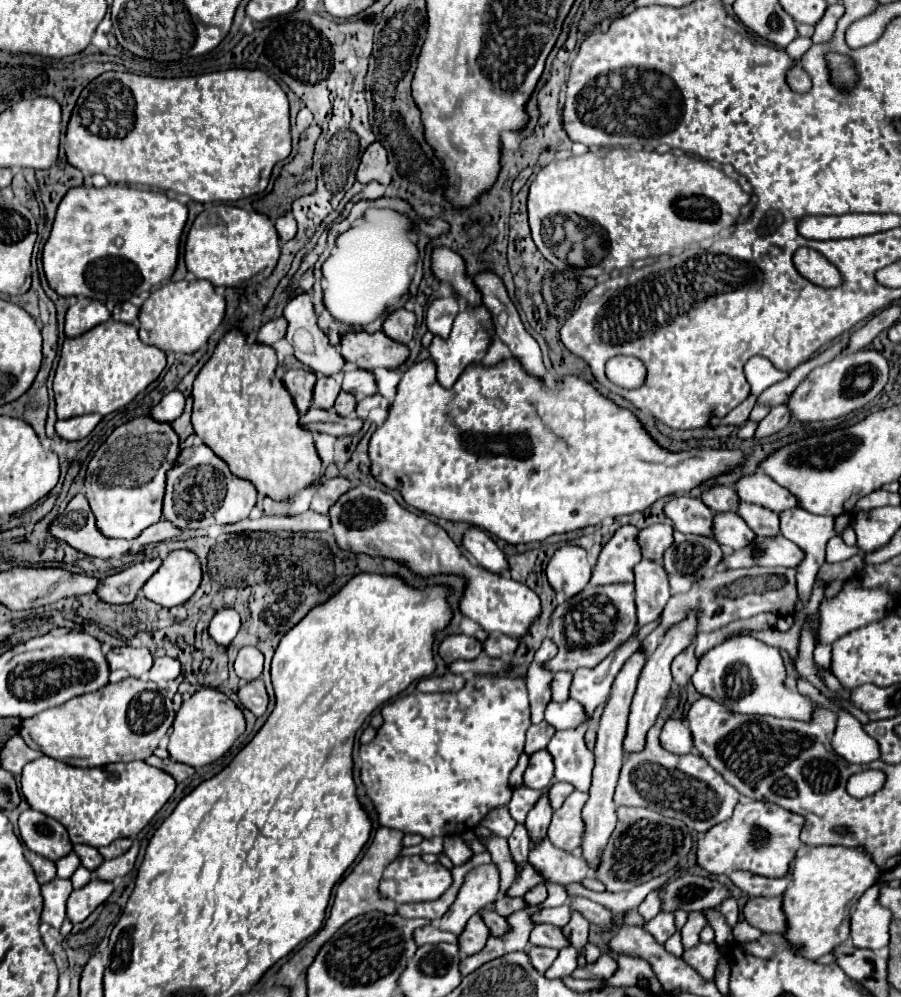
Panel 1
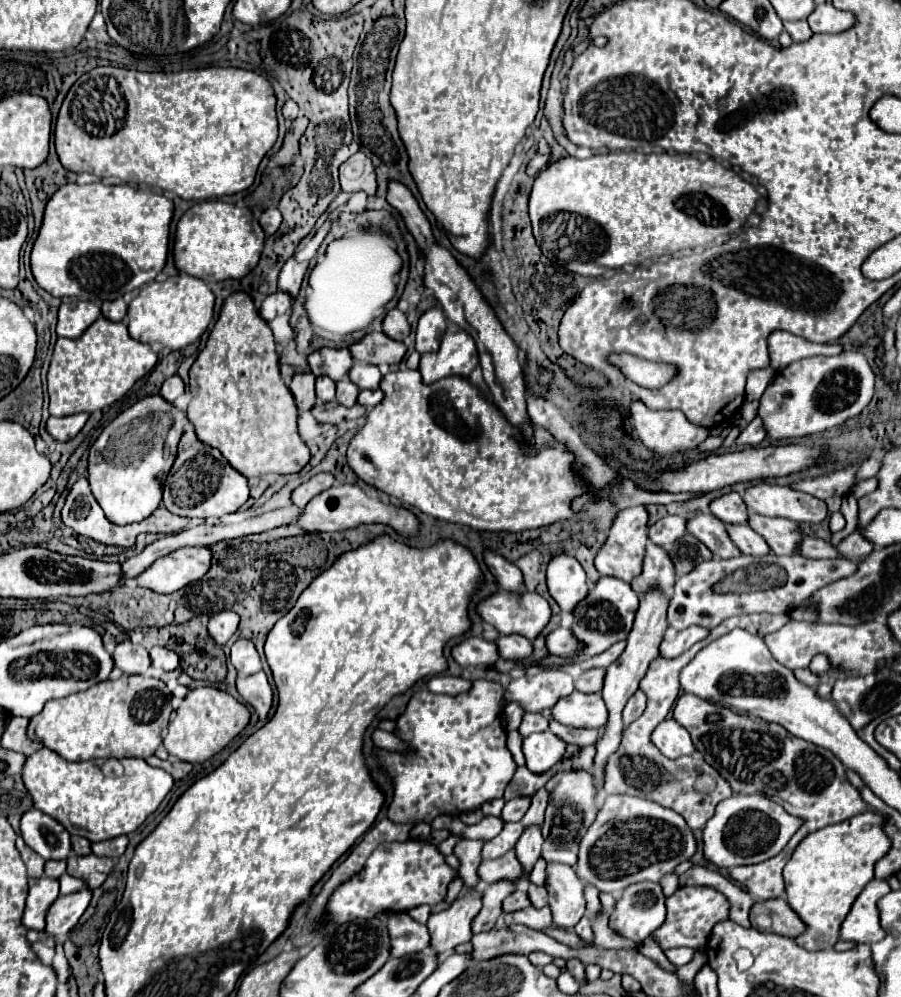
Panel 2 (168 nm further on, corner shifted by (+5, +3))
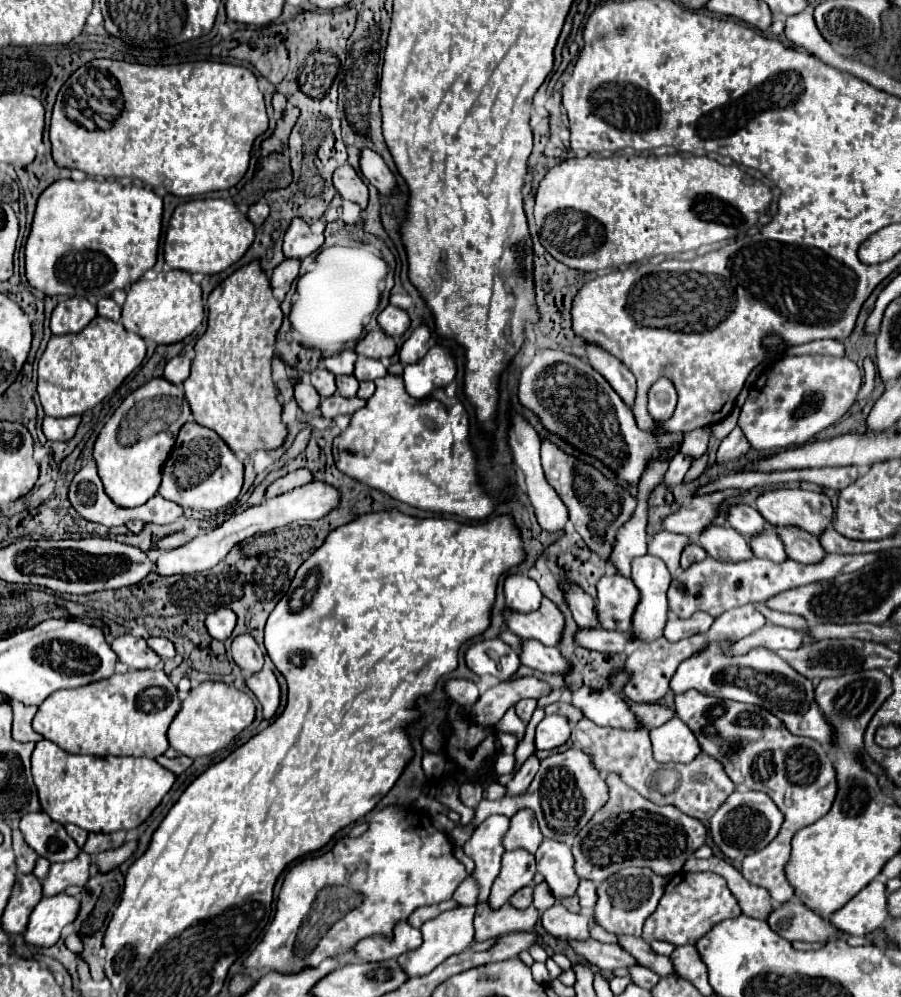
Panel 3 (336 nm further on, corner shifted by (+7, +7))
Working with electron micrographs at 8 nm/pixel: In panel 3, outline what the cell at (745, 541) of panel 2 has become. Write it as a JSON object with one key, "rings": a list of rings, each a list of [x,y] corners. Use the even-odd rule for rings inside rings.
{"rings":[[[763,531],[757,537],[749,537],[749,547],[755,557],[769,559],[769,561],[785,561],[785,549],[781,539],[773,531]]]}

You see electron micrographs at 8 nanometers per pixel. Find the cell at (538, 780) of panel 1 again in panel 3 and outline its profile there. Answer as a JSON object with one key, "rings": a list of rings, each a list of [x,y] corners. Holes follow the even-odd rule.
{"rings":[[[547,715],[535,729],[535,749],[549,751],[561,747],[571,737],[571,725],[561,715]]]}

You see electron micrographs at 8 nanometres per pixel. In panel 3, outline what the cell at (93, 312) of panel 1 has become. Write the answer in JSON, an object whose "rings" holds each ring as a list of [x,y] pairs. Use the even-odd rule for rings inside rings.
{"rings":[[[65,299],[61,301],[51,315],[51,331],[53,335],[77,333],[89,325],[89,321],[97,315],[95,305],[87,299]]]}

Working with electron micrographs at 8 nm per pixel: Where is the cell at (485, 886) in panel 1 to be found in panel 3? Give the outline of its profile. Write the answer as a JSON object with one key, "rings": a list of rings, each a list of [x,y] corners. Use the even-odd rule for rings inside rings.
{"rings":[[[455,907],[451,911],[445,911],[441,915],[437,915],[435,919],[427,921],[421,927],[423,933],[423,945],[411,953],[405,953],[399,957],[401,965],[405,965],[405,971],[409,973],[409,977],[421,977],[425,973],[431,973],[441,961],[445,961],[447,957],[451,957],[453,953],[461,953],[465,949],[469,949],[469,945],[473,943],[473,917],[475,917],[475,907]]]}

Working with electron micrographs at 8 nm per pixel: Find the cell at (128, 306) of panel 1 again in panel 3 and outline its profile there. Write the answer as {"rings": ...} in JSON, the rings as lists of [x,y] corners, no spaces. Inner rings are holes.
{"rings":[[[111,297],[99,299],[99,303],[97,303],[97,313],[99,313],[101,317],[111,319],[111,321],[119,321],[119,319],[121,319],[121,307],[119,307]]]}

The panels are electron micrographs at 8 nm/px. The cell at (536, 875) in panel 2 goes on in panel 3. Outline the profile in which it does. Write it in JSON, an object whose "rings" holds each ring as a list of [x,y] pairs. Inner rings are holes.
{"rings":[[[519,809],[513,817],[511,817],[511,825],[509,831],[503,837],[503,847],[509,849],[527,849],[529,853],[535,853],[539,849],[539,845],[543,843],[543,835],[539,831],[537,825],[537,817],[531,809]]]}

